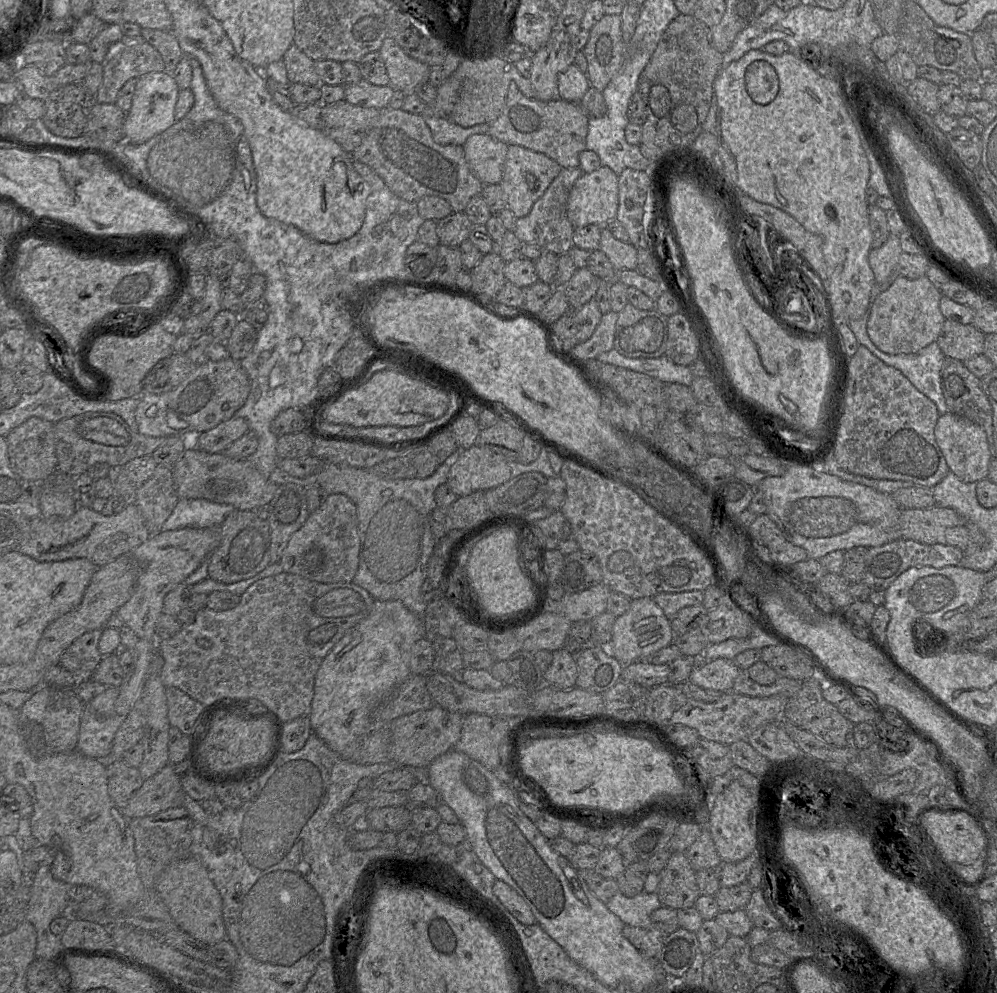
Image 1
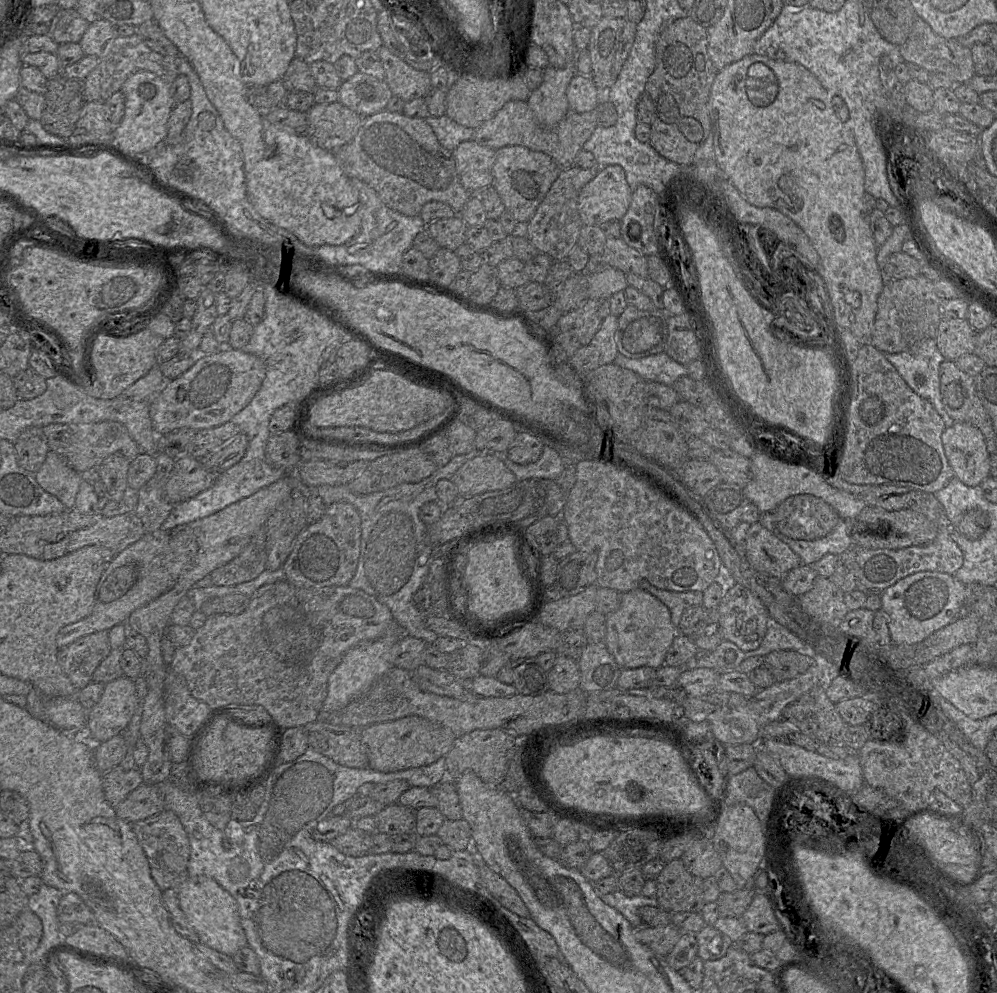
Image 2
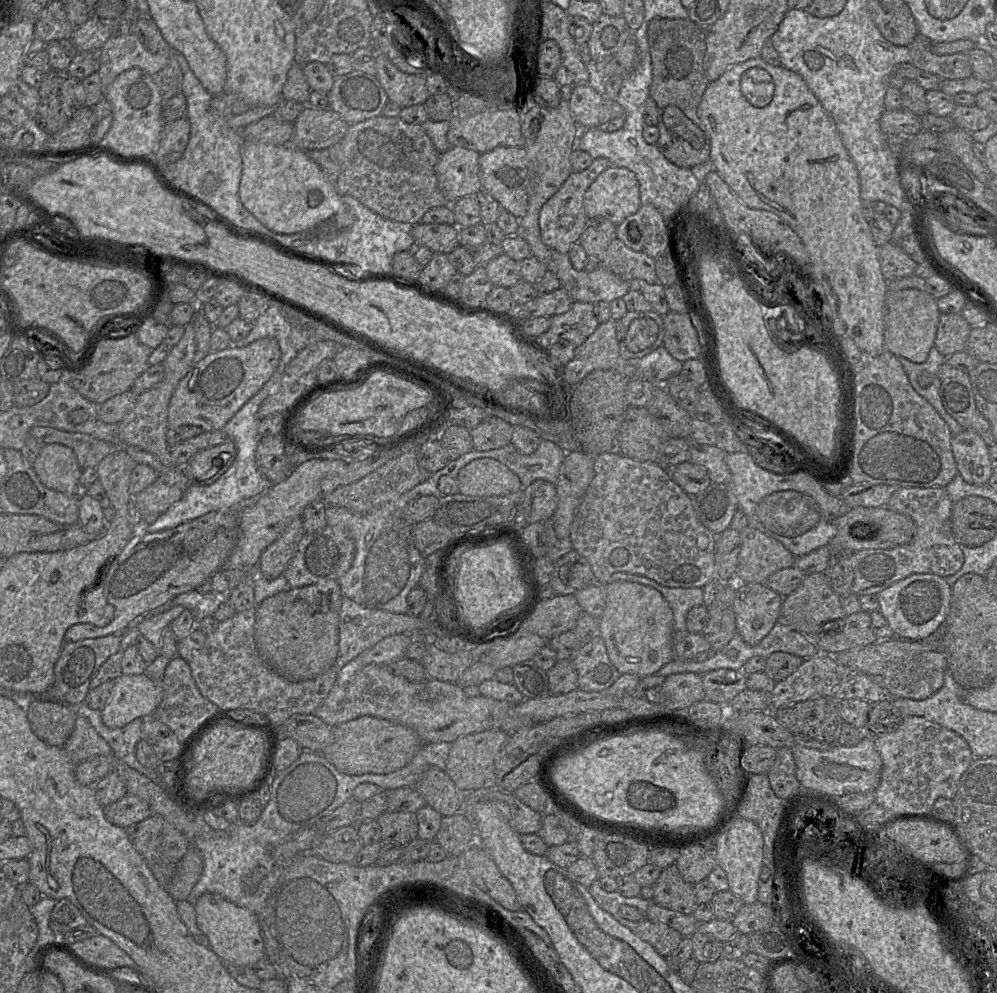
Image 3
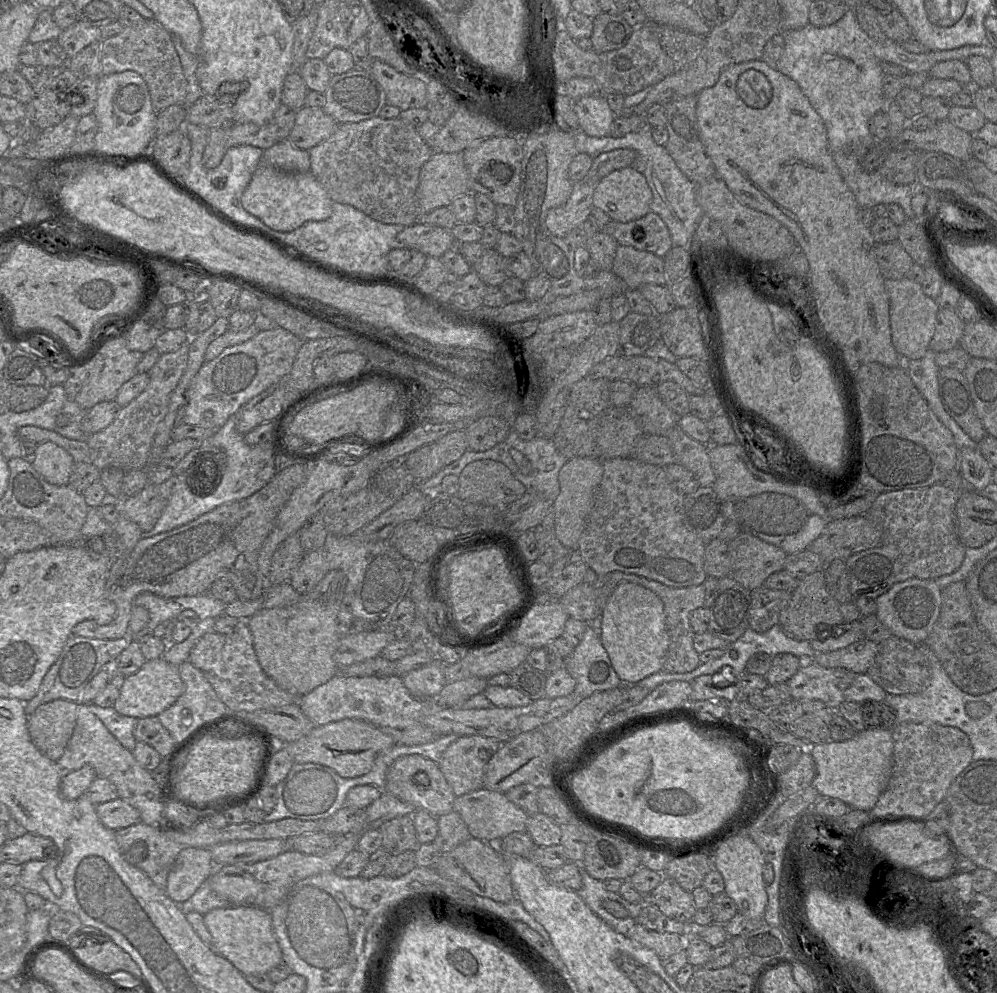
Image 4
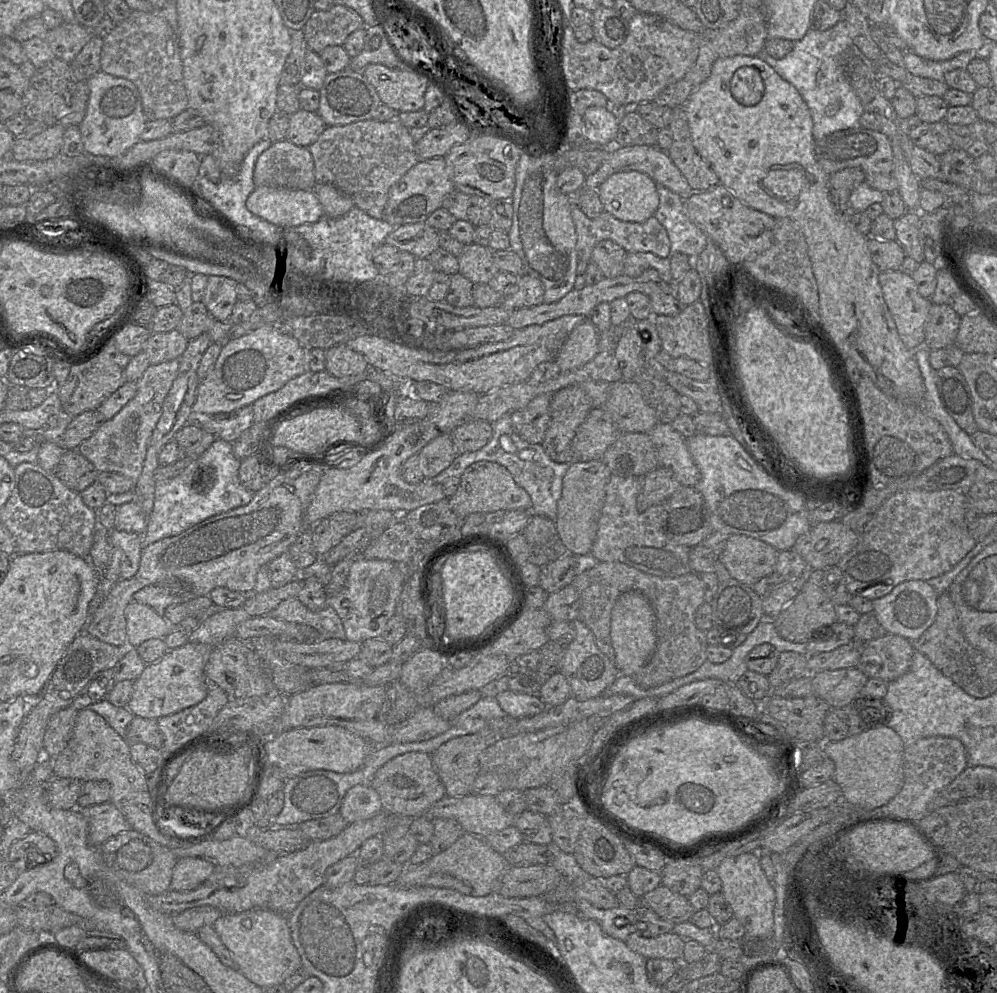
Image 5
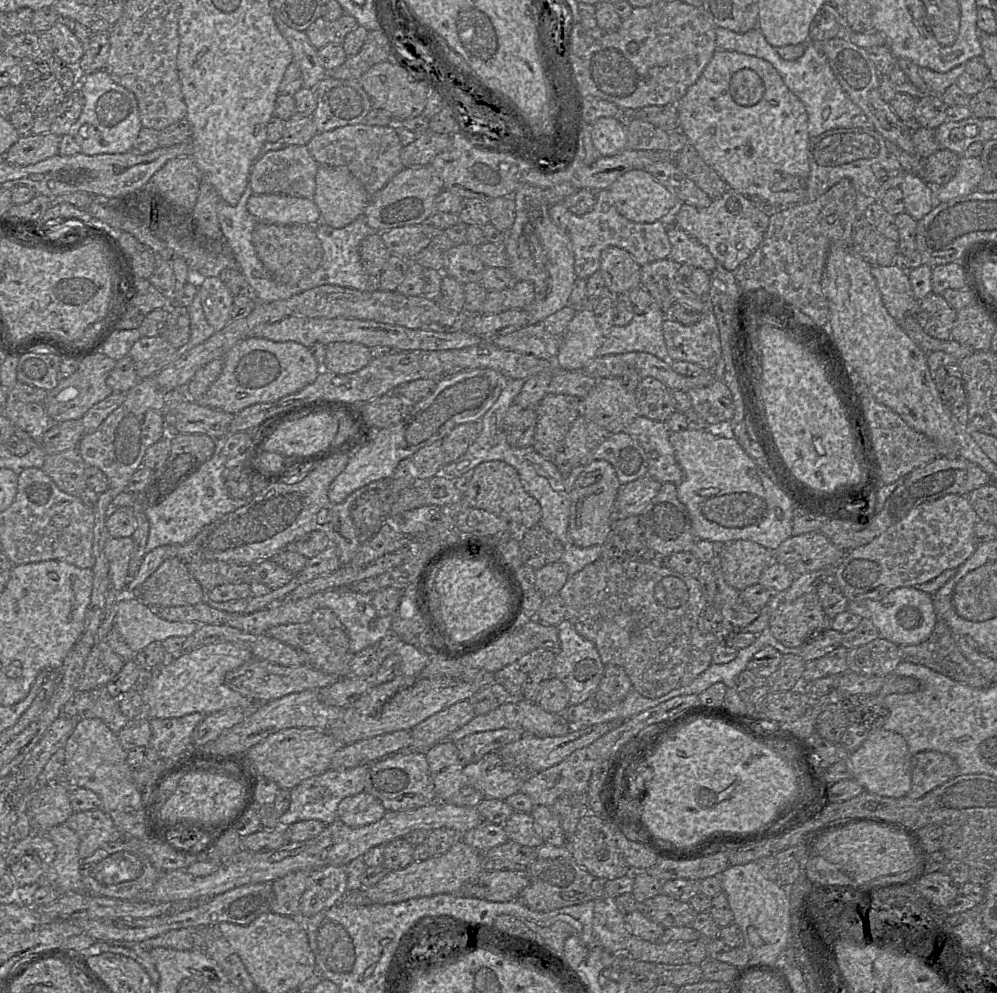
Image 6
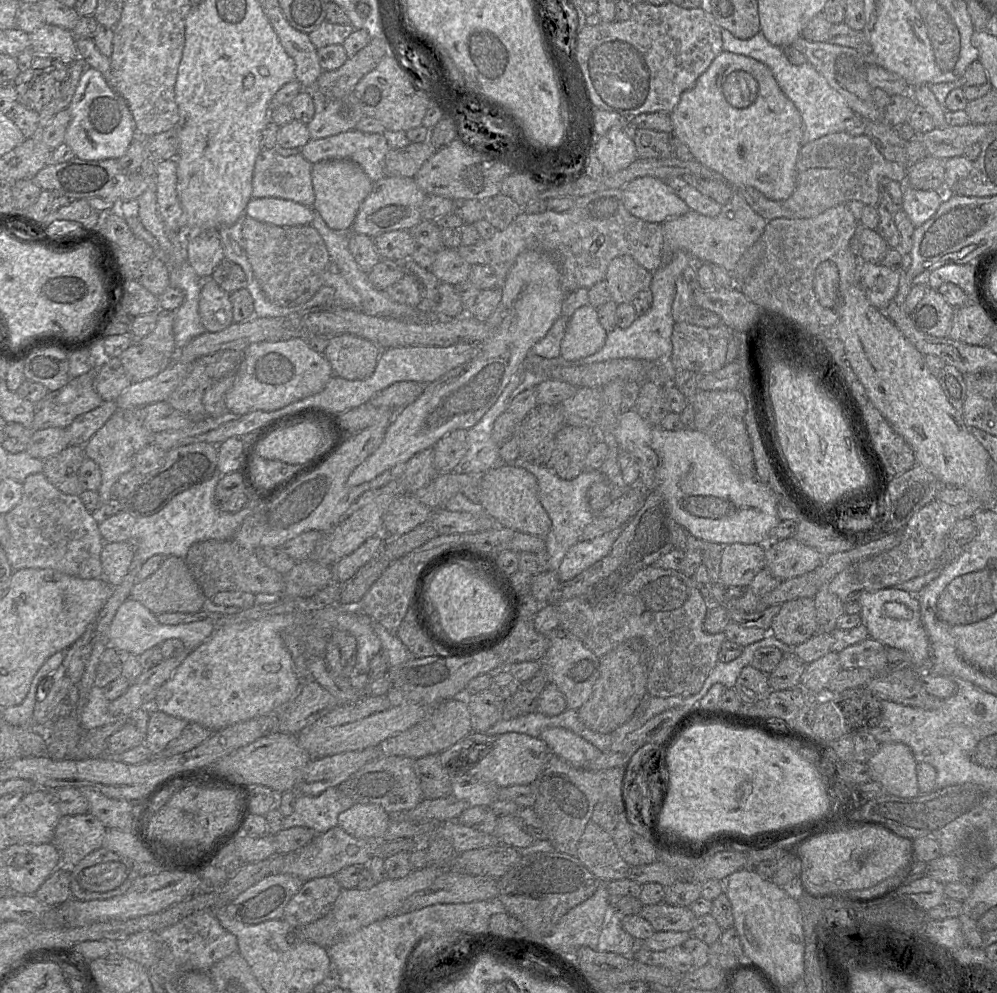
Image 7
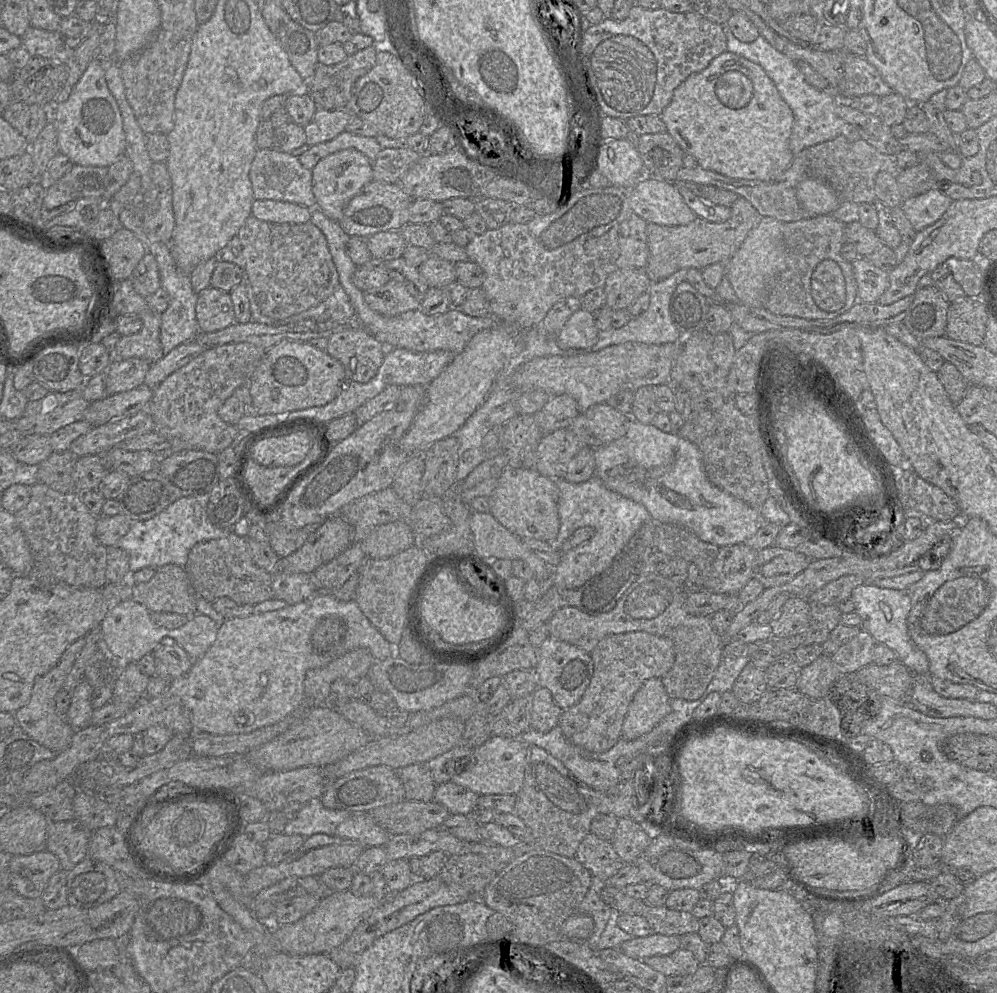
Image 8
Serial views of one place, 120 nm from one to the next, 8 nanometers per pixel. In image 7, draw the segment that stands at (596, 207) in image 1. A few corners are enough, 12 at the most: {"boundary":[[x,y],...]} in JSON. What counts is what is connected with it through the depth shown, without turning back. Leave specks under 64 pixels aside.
{"boundary":[[655,177],[622,188],[623,204],[650,223],[690,211]]}

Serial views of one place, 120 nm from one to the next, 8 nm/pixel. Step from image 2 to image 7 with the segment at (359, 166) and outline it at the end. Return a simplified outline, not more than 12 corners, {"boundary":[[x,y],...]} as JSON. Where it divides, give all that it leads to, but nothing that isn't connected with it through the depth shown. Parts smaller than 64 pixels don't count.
{"boundary":[[349,130],[310,139],[311,164],[342,159],[372,182],[385,175],[390,150],[381,133]]}

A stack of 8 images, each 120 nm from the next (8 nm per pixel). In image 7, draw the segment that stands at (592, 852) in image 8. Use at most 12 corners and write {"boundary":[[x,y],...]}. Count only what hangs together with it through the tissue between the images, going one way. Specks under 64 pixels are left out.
{"boundary":[[591,820],[576,858],[601,883],[627,878],[612,833]]}

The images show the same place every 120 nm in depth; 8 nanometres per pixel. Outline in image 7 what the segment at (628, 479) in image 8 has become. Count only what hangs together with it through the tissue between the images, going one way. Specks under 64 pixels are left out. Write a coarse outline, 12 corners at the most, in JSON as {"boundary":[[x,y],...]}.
{"boundary":[[652,425],[655,490],[697,539],[766,544],[778,501],[705,431]]}

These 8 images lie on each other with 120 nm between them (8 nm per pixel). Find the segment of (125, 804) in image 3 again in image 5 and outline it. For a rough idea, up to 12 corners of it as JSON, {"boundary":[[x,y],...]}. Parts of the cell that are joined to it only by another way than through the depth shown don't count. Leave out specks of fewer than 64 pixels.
{"boundary":[[111,802],[80,810],[96,847],[132,829]]}

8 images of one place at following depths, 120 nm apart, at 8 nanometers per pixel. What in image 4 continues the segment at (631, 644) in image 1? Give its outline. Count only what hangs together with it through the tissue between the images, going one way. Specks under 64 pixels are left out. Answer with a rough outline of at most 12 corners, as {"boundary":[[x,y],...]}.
{"boundary":[[622,582],[590,623],[624,685],[662,670],[665,608]]}

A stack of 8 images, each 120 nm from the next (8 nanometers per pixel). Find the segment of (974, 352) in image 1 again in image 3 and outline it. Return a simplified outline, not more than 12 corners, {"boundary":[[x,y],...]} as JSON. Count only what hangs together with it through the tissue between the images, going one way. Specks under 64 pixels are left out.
{"boundary":[[940,313],[934,346],[963,351],[971,328],[960,313]]}

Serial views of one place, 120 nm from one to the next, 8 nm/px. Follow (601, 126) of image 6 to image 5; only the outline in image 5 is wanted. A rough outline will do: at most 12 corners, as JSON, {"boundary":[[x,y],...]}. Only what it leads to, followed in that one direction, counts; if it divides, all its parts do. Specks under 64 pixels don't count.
{"boundary":[[609,107],[582,117],[588,142],[614,145],[619,122]]}

